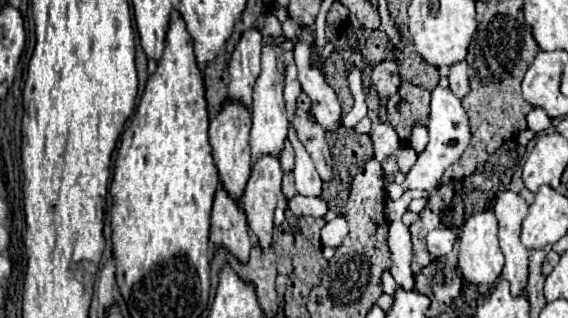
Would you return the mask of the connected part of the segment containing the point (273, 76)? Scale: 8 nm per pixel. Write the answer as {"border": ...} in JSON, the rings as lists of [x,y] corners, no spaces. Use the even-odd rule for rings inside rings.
{"border":[[[263,42],[261,56],[261,76],[257,78],[253,92],[253,128],[251,128],[251,158],[257,162],[263,154],[275,154],[279,158],[283,144],[287,140],[287,112],[283,102],[283,82],[285,82],[285,66],[283,66],[283,50],[279,46],[267,46]]]}

